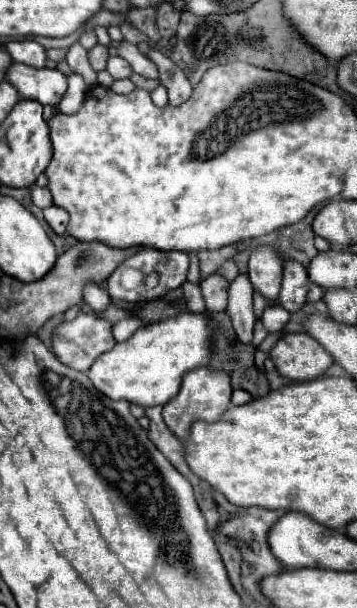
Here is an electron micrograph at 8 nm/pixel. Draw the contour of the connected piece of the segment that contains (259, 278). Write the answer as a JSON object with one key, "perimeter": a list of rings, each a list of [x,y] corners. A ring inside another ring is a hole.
{"perimeter":[[[258,246],[248,262],[248,276],[256,292],[268,302],[278,304],[282,282],[282,258],[280,252],[270,246]]]}

